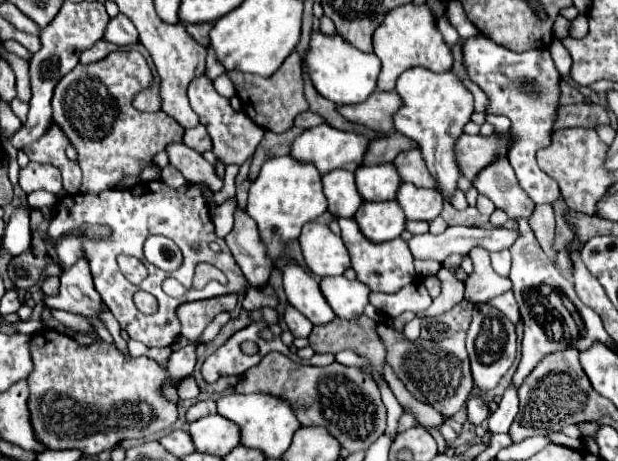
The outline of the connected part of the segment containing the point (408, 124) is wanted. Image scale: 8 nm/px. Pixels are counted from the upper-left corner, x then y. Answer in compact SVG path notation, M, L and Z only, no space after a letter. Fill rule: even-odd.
M411 67L397 79L395 91L403 99L403 107L397 111L395 131L415 139L421 145L421 153L427 161L429 171L439 181L441 193L445 199L447 195L457 189L459 169L455 163L455 141L463 133L465 123L471 119L473 113L473 95L461 83L461 79L453 71L433 73L425 67Z

